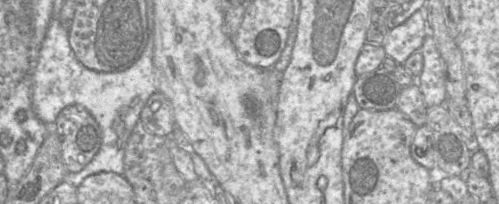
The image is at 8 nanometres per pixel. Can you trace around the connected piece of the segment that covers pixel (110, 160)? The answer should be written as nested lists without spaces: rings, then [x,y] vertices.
[[[52,17],[37,64],[31,71],[32,108],[37,118],[47,126],[54,126],[59,113],[69,105],[83,106],[98,123],[102,134],[98,152],[80,172],[67,172],[62,180],[78,187],[86,177],[100,172],[123,175],[127,140],[140,121],[140,113],[147,100],[158,89],[153,65],[153,33],[149,33],[140,58],[130,68],[118,73],[98,72],[83,66],[70,46],[68,33],[68,26]]]

